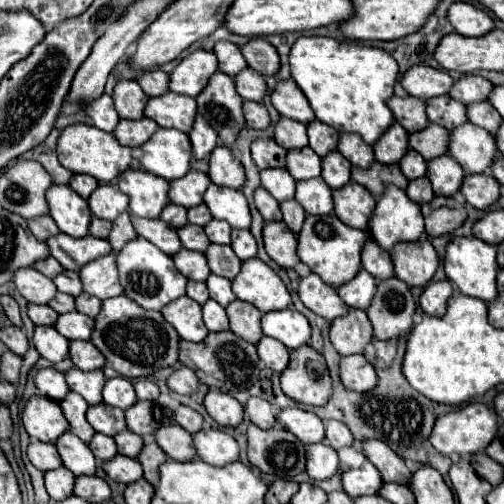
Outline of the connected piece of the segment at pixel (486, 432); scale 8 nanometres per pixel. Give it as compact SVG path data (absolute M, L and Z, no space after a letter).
M470 403L464 409L458 409L454 413L446 413L442 417L438 417L434 423L434 431L430 435L430 443L442 455L452 455L452 453L476 455L488 447L490 439L494 439L494 431L498 431L496 411L486 407L484 403Z

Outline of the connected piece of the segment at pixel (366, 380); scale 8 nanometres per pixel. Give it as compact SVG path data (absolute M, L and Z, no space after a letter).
M348 355L340 361L340 379L350 391L372 391L378 385L376 369L364 355Z

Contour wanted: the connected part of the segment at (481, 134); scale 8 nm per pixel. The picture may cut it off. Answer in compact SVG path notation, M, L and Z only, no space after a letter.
M464 123L450 131L450 155L462 165L466 175L486 173L498 155L498 145L486 129Z

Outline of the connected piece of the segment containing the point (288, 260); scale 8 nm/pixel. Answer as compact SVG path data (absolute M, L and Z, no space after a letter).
M282 221L266 223L264 225L264 247L266 253L286 269L294 269L296 263L300 263L296 255L296 235L286 227Z

